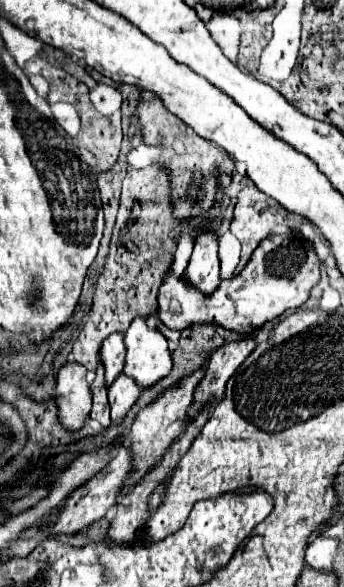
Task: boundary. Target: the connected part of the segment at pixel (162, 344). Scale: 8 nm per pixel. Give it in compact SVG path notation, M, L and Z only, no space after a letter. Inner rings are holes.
M136 317L124 335L126 365L124 375L132 377L138 387L152 387L172 369L168 341L158 329L150 329L146 319Z

